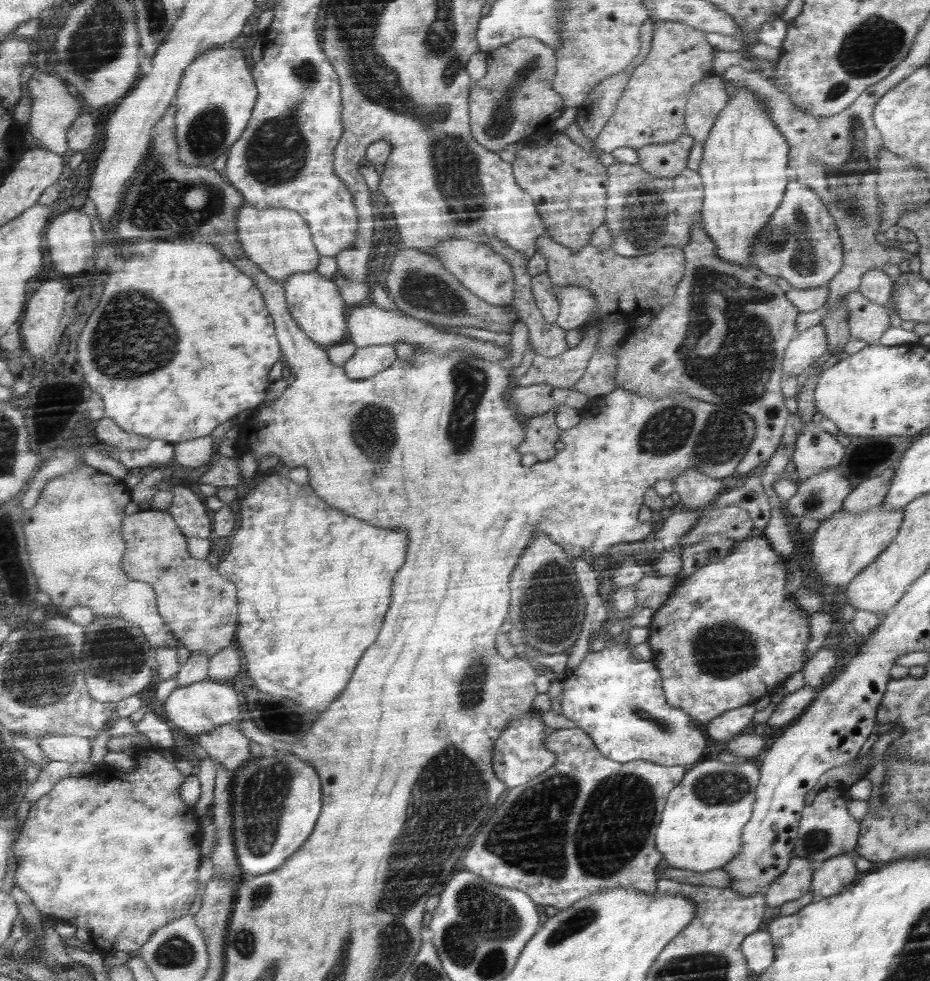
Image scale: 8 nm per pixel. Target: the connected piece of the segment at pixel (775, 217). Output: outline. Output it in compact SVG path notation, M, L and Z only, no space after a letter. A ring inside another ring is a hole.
M792 188L783 204L772 214L752 247L754 264L772 278L788 281L794 289L823 287L842 271L842 244L835 220L810 188Z

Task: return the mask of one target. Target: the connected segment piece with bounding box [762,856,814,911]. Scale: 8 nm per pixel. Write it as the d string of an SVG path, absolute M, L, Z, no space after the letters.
M794 856L787 870L775 880L771 887L767 887L762 892L763 896L767 897L768 908L777 911L782 904L808 893L813 872L814 866L810 860Z

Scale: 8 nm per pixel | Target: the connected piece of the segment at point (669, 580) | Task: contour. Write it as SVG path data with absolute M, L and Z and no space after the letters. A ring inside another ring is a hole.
M679 575L674 576L646 576L634 584L636 602L638 605L648 609L658 610L668 598L670 590L680 579Z

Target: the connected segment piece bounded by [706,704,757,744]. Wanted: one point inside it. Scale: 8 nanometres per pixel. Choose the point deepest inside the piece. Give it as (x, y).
(723, 728)

